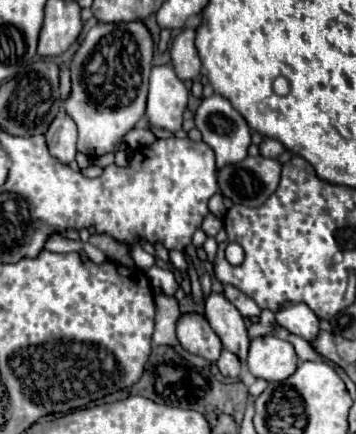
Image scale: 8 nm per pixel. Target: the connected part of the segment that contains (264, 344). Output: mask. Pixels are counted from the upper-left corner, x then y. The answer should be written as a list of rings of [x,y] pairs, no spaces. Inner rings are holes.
[[[275,335],[257,337],[251,341],[247,365],[249,371],[269,383],[281,383],[297,369],[299,357],[289,341]]]

